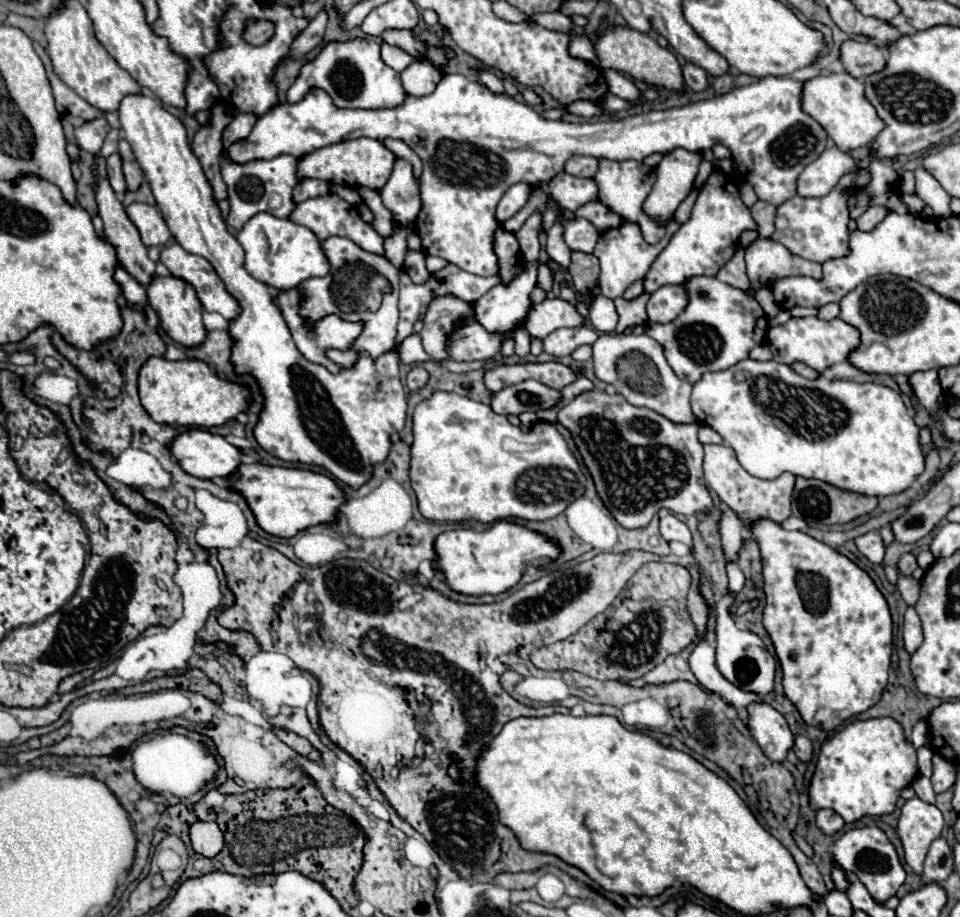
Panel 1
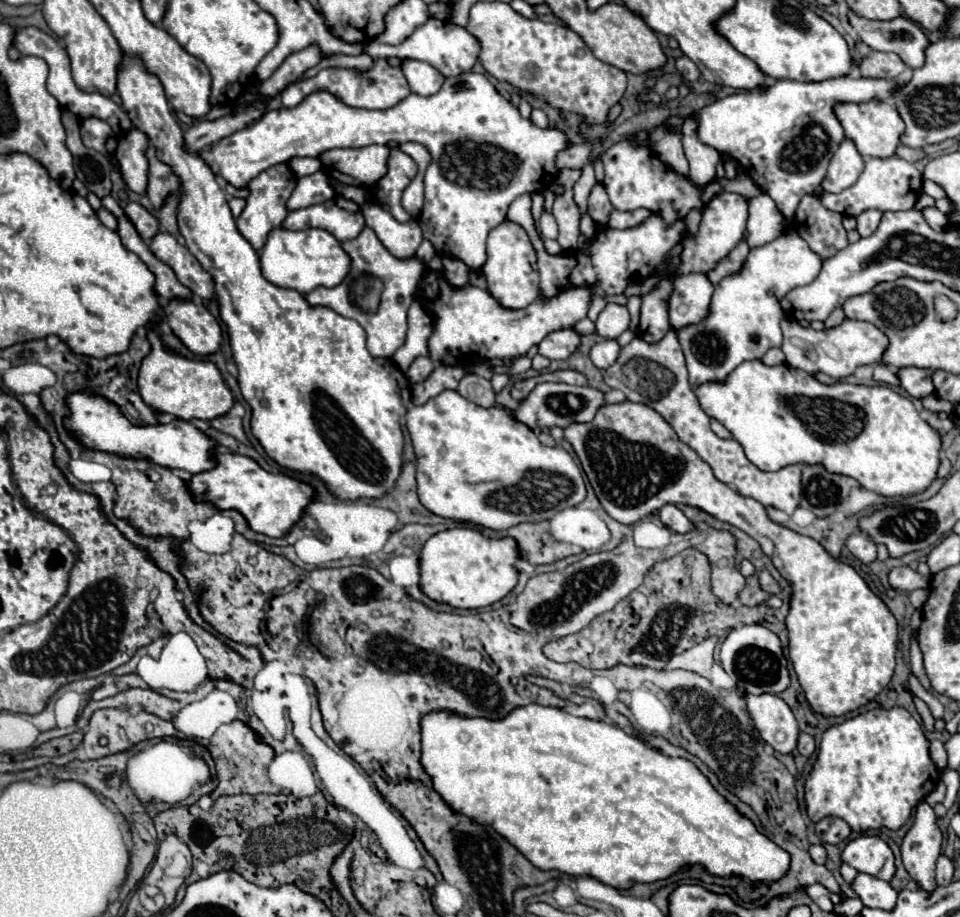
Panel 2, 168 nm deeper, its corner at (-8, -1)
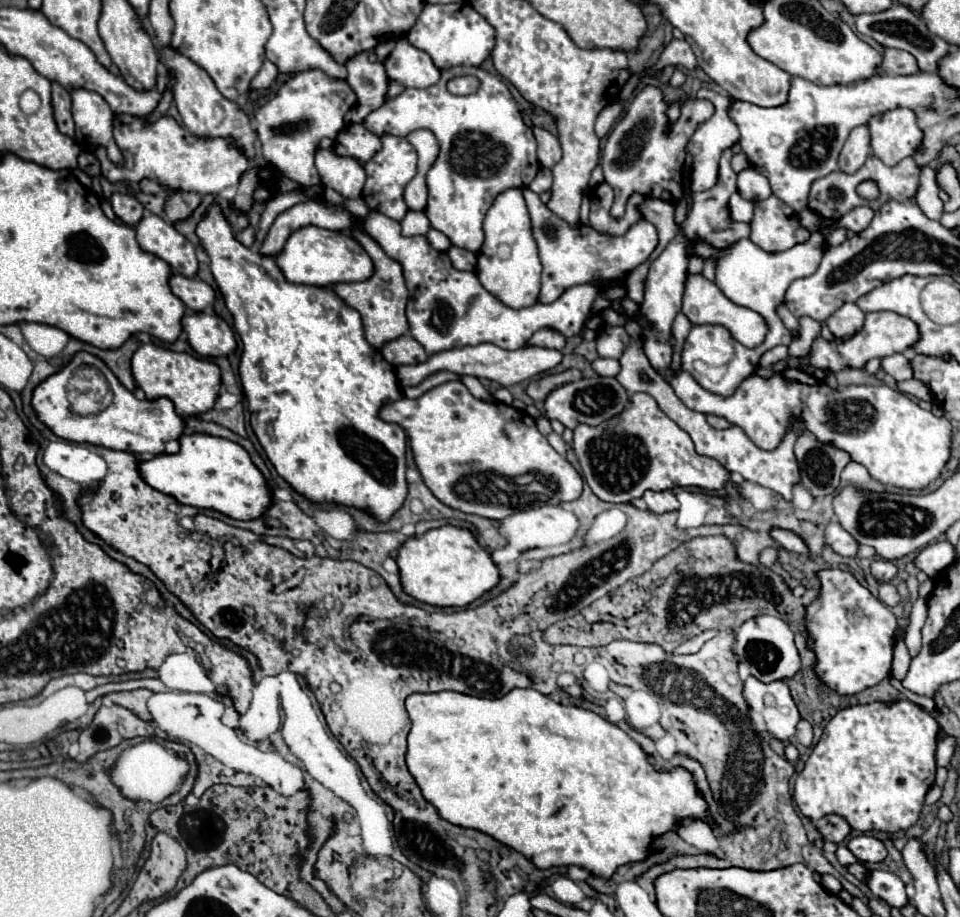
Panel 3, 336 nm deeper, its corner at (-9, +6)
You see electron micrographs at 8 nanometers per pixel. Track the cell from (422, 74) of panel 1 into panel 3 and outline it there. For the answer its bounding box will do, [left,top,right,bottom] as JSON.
[385,38,439,88]

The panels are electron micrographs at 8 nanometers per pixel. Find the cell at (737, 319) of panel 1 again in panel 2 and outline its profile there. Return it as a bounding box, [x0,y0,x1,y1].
[678,229,820,387]

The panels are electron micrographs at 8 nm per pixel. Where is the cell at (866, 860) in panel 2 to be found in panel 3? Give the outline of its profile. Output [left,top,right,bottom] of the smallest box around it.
[847,834,887,864]

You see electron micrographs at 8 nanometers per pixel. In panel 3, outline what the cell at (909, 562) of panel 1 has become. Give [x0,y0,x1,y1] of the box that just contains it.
[871,558,897,582]

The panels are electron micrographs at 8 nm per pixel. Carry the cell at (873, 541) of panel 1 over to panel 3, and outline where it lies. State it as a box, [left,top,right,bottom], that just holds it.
[825,520,859,556]

